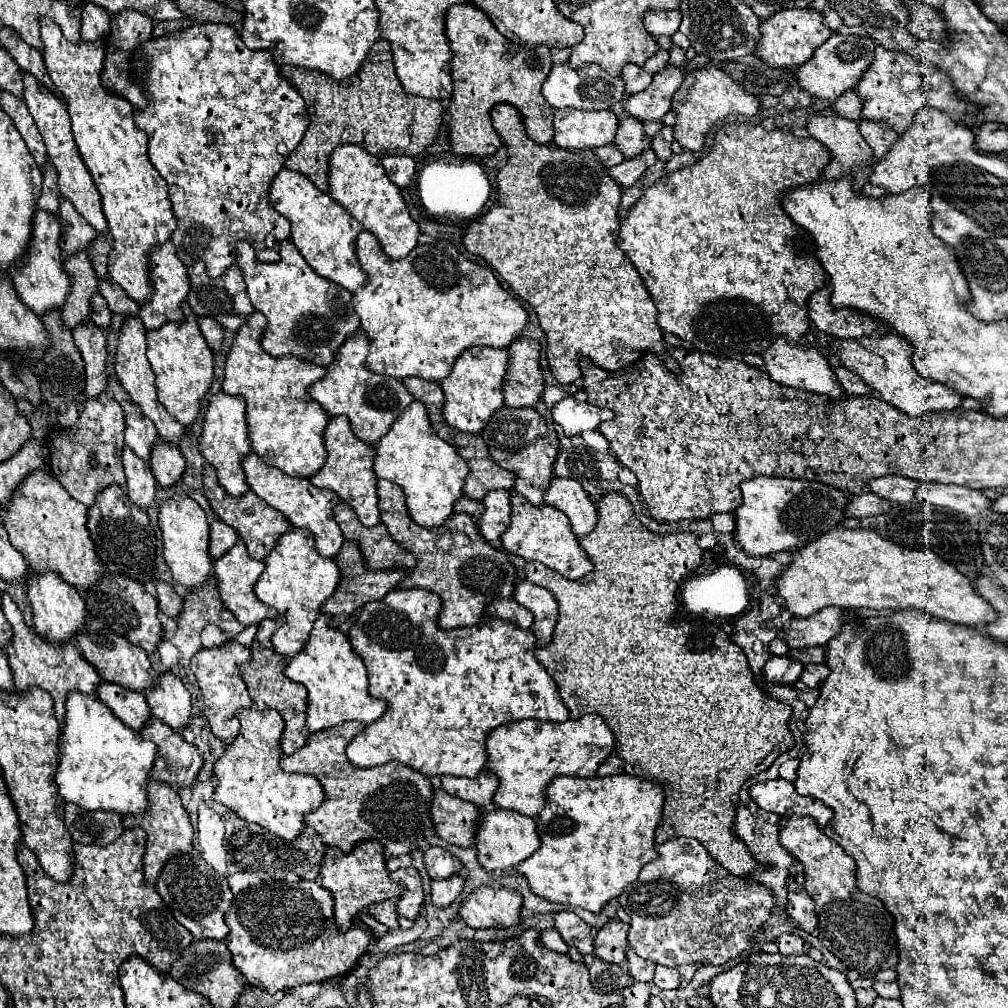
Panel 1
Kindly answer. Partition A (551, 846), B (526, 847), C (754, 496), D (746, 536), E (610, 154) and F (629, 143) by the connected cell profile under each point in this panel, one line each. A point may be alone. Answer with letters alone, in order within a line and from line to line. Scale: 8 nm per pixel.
A
B
C D
E
F

